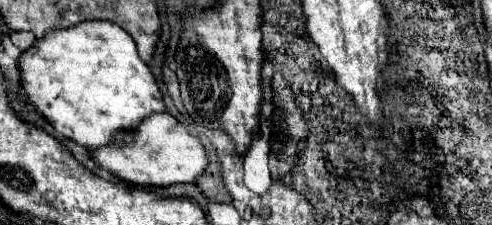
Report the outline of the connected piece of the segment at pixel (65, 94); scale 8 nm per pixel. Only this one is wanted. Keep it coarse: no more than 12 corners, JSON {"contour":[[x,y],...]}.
{"contour":[[107,20],[37,40],[21,96],[91,150],[167,112]]}

